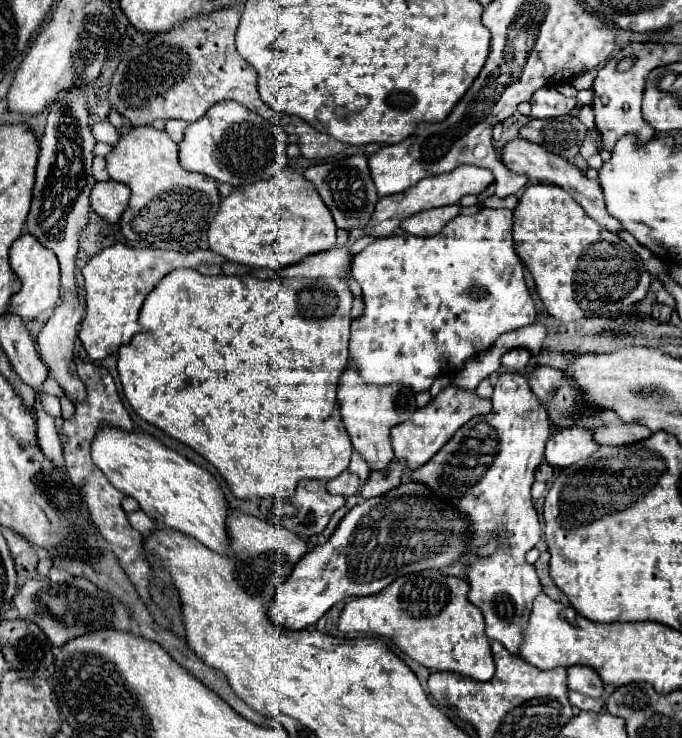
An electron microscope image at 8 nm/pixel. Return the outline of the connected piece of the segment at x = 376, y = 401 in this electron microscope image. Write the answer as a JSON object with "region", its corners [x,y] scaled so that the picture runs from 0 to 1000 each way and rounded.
{"region":[[[512,491],[509,501],[503,504],[497,515],[494,542],[500,550],[500,566],[515,591],[518,607],[535,621],[544,637],[562,637],[576,623],[570,585],[582,572],[603,566],[603,561],[611,556],[609,531],[600,528],[600,523],[588,523],[588,520],[565,520],[565,523],[538,520],[535,515],[529,515],[523,501],[518,501],[518,491]]]}

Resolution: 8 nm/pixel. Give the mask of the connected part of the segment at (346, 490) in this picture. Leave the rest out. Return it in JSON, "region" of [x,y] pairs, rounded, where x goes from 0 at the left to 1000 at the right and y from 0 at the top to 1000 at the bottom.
{"region":[[[506,637],[503,642],[497,642],[494,648],[479,653],[479,664],[485,669],[497,669],[497,672],[518,672],[518,669],[523,669],[526,661],[529,661],[526,645],[515,642],[512,637]]]}

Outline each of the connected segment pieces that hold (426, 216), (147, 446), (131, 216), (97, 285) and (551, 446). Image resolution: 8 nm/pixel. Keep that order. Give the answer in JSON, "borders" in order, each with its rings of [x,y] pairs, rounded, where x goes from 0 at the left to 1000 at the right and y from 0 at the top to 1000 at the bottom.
{"borders":[[[[664,276],[664,279],[647,279],[647,282],[623,285],[617,290],[606,290],[600,295],[594,295],[594,301],[588,301],[588,309],[609,320],[641,317],[650,312],[650,306],[658,298],[664,298],[673,290],[673,282],[676,282],[673,276]]],[[[148,580],[136,596],[133,618],[160,653],[186,672],[195,672],[216,699],[242,702],[242,713],[289,729],[321,751],[339,751],[333,726],[336,686],[321,653],[306,637],[277,626],[218,588],[180,585],[174,580]]],[[[224,171],[192,173],[157,211],[157,233],[163,244],[192,255],[189,279],[174,301],[189,328],[289,328],[321,285],[324,266],[321,260],[315,263],[315,244],[268,230],[260,214],[260,195],[242,176],[227,176]]],[[[166,331],[160,336],[151,336],[122,360],[128,420],[122,436],[116,439],[113,458],[119,461],[128,482],[133,488],[151,488],[154,482],[172,477],[174,469],[189,466],[195,453],[210,447],[201,436],[204,420],[216,398],[242,371],[248,371],[257,363],[289,363],[292,358],[327,358],[327,355],[333,352],[324,344],[315,344],[312,339],[283,339],[265,344],[254,339],[218,339],[218,336],[204,339],[189,336],[183,331]]],[[[820,580],[808,588],[799,607],[799,623],[811,634],[834,634],[837,629],[864,621],[878,610],[878,602],[870,596],[870,583],[846,580]]]]}

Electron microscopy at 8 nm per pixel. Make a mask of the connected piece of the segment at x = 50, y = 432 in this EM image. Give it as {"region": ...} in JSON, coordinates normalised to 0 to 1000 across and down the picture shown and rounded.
{"region":[[[51,539],[51,566],[54,566],[54,593],[63,615],[69,615],[72,623],[78,623],[84,631],[92,634],[92,610],[87,599],[87,588],[81,580],[81,569],[63,556],[60,542]]]}

